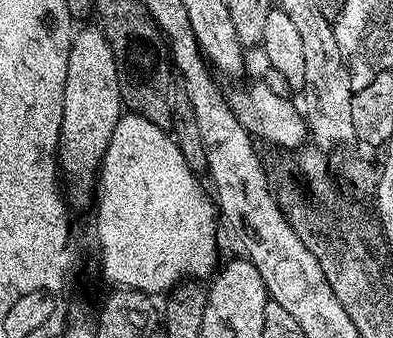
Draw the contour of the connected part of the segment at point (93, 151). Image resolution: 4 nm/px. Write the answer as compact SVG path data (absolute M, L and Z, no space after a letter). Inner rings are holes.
M89 26L80 27L83 29L70 37L63 83L59 171L62 179L71 184L83 184L98 173L103 151L109 145L119 117L125 112L113 50L98 26L85 27Z

